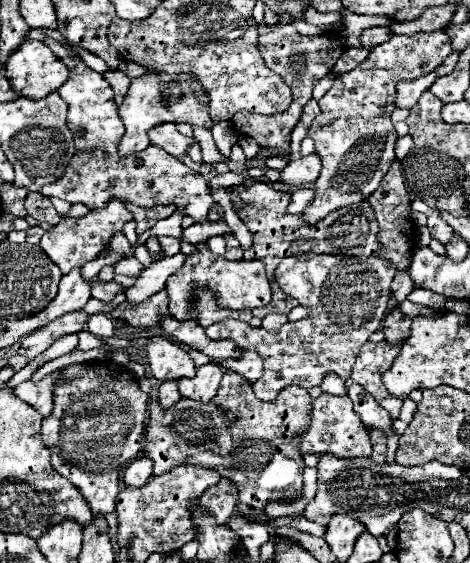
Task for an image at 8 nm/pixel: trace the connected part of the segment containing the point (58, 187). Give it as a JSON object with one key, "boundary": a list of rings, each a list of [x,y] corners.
{"boundary":[[[46,38],[44,44],[48,44],[50,50],[70,68],[70,76],[62,84],[62,90],[58,90],[58,94],[68,104],[68,126],[74,134],[76,152],[70,158],[66,172],[56,182],[42,186],[40,194],[48,198],[68,200],[72,204],[82,202],[88,208],[104,208],[112,198],[144,208],[172,204],[178,212],[184,212],[184,216],[190,216],[194,222],[206,222],[208,210],[214,204],[212,190],[206,178],[190,170],[178,158],[168,156],[168,152],[156,148],[154,144],[138,154],[126,158],[120,156],[118,144],[124,136],[124,122],[116,112],[116,102],[112,96],[114,92],[110,84],[102,78],[102,74],[90,70],[76,56],[76,52],[64,48],[60,42]]]}

